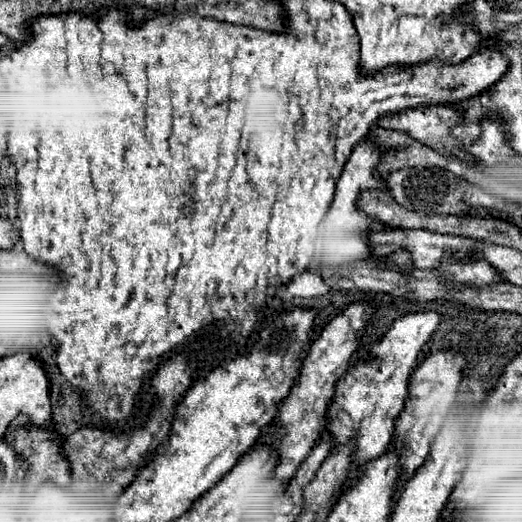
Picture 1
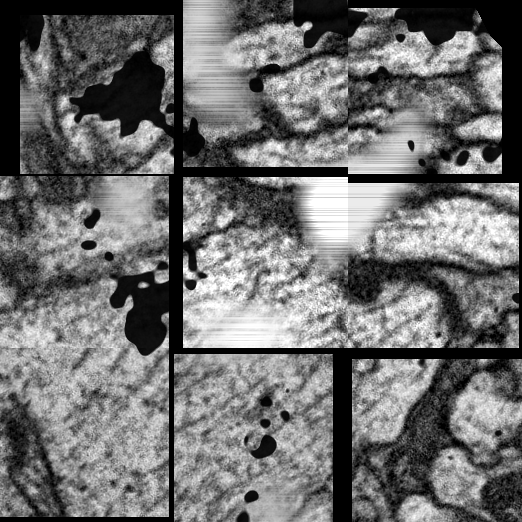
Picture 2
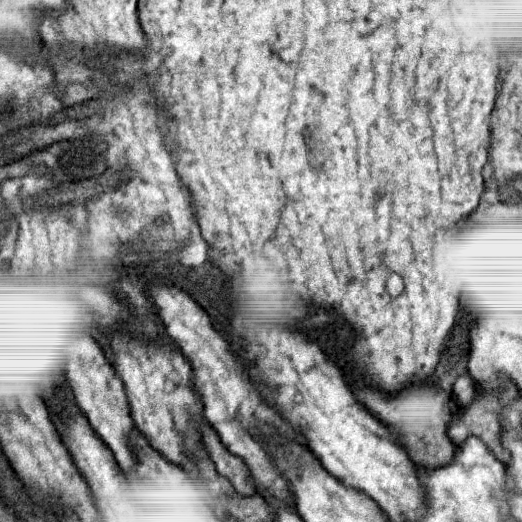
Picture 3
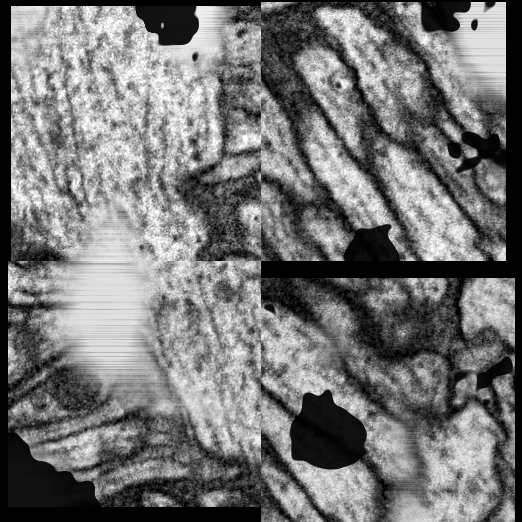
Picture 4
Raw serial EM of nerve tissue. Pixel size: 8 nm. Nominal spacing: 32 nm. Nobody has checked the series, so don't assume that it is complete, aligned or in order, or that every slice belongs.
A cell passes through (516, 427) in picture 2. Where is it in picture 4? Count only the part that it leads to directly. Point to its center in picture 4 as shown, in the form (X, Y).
(492, 298)

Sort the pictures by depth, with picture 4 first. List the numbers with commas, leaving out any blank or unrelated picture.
4, 1, 3, 2

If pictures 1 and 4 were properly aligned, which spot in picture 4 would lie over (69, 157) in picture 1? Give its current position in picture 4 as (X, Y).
(166, 71)

